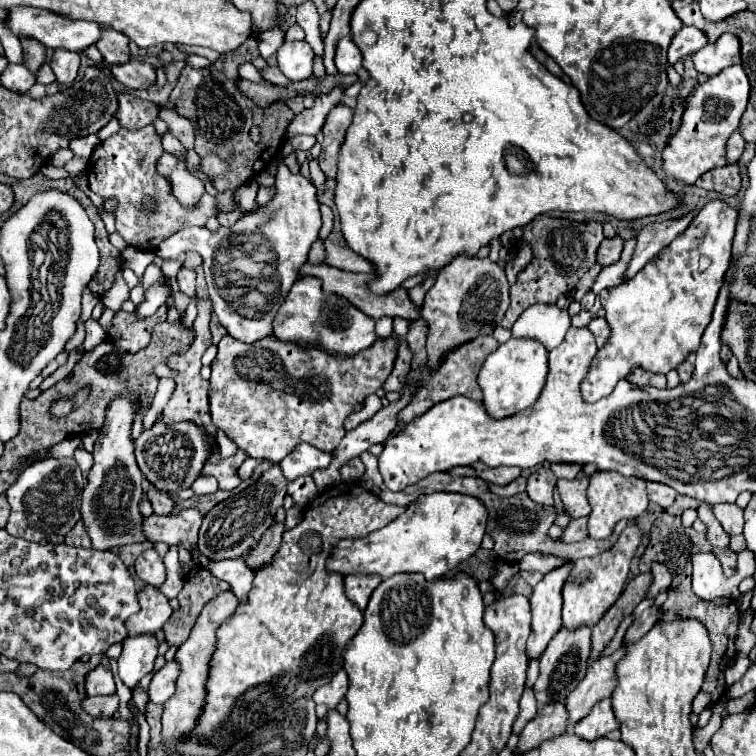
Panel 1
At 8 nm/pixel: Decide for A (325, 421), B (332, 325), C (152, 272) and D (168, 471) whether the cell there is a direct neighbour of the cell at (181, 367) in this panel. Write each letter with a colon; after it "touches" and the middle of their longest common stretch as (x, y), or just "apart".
A: touches (209, 407)
B: apart
C: apart
D: touches (187, 421)

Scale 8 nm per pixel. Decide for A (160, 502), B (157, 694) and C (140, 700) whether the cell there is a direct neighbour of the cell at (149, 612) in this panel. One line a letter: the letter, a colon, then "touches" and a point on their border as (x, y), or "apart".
A: apart
B: apart
C: apart

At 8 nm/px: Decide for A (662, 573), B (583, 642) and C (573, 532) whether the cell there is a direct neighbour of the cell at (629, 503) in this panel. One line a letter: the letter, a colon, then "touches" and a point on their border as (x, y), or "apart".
A: apart
B: apart
C: touches (586, 527)

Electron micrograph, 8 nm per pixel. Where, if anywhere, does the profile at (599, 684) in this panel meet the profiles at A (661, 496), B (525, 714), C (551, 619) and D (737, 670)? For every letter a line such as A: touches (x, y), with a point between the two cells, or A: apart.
A: apart
B: apart
C: apart
D: apart

